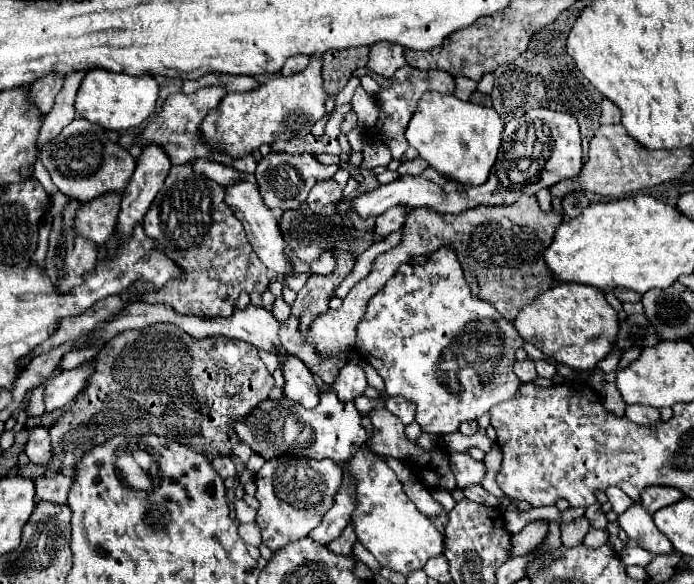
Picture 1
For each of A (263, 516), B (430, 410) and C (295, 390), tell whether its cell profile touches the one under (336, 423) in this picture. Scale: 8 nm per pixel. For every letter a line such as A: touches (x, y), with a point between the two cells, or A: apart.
A: touches (323, 458)
B: apart
C: touches (312, 407)

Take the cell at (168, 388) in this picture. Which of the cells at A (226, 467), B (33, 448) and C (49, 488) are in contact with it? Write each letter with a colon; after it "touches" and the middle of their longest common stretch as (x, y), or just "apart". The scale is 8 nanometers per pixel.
A: touches (221, 457)
B: touches (51, 451)
C: touches (48, 475)

